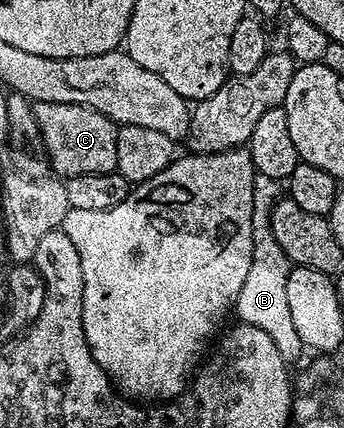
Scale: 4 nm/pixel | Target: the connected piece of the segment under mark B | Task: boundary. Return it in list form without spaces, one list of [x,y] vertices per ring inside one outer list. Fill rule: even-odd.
[[[257,174],[253,179],[253,215],[251,216],[251,240],[253,251],[251,252],[251,269],[247,271],[247,281],[239,291],[236,317],[240,321],[251,324],[255,328],[263,328],[275,348],[279,348],[279,356],[285,358],[286,363],[293,361],[303,353],[303,347],[299,340],[299,332],[295,332],[295,323],[291,320],[291,308],[287,305],[287,276],[291,269],[291,263],[286,252],[279,246],[272,232],[272,210],[283,194],[282,183],[274,178],[268,178]]]

